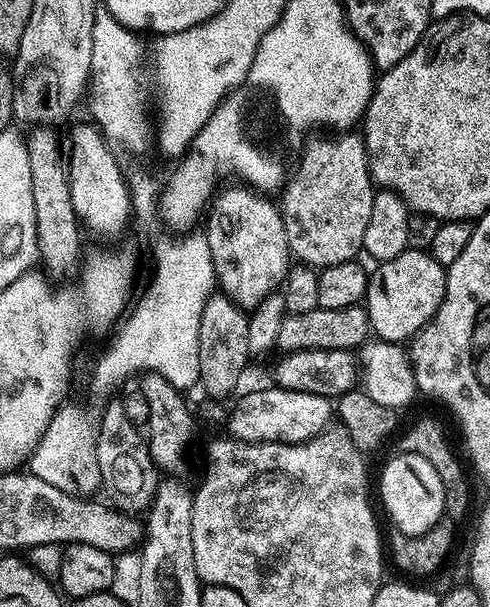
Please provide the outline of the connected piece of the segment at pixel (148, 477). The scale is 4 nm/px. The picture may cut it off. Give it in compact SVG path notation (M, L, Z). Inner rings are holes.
M110 400L101 410L101 423L95 456L99 460L99 476L104 497L121 511L145 512L153 503L159 471L153 463L146 435L123 412L123 401Z

